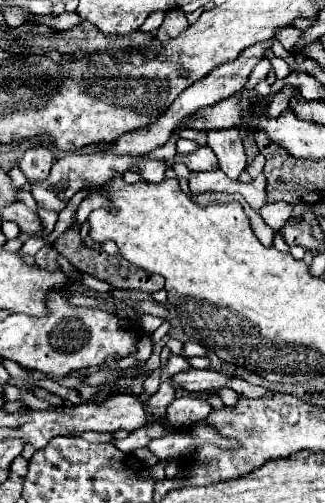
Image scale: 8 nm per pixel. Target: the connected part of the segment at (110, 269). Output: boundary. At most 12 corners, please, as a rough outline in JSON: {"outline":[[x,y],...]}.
{"outline":[[80,223],[66,229],[54,247],[82,273],[114,289],[154,293],[164,287],[122,255],[92,251]]}

